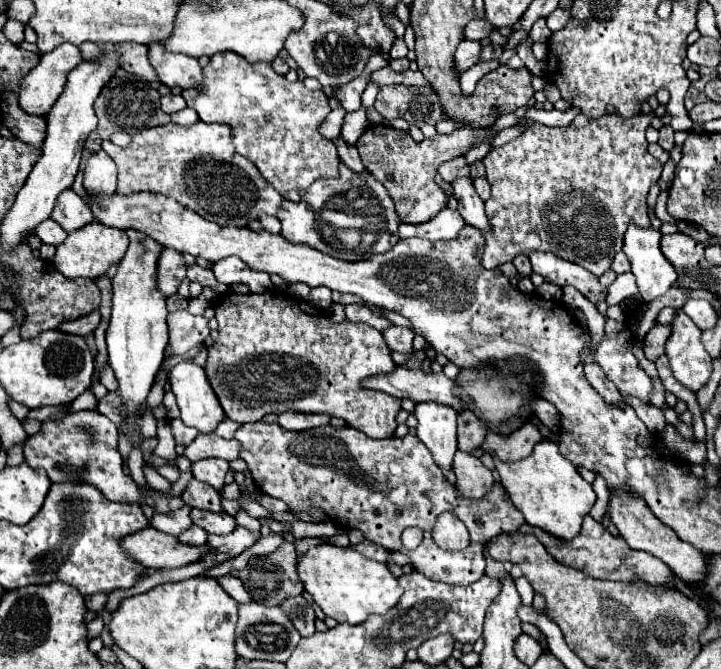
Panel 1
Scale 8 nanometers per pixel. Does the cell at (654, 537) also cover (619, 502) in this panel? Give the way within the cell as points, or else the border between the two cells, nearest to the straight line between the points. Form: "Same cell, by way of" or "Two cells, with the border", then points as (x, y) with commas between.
Same cell, by way of (648, 522)

